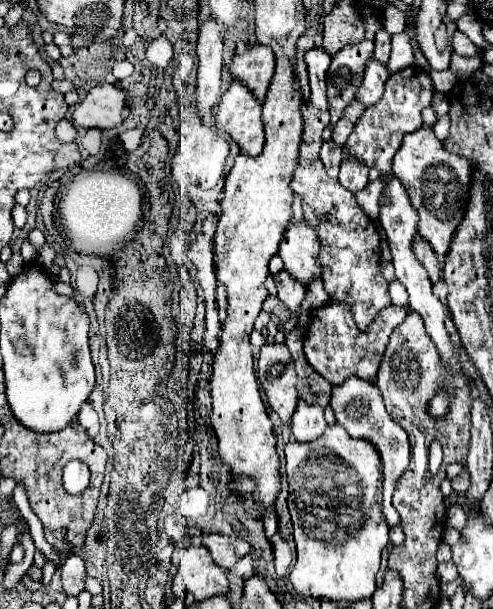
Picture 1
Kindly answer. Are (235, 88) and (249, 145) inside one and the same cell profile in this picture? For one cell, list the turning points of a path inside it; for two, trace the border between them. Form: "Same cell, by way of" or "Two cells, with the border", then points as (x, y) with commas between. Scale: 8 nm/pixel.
Same cell, by way of (245, 138), (248, 145)

